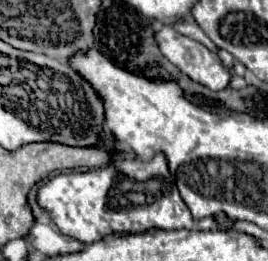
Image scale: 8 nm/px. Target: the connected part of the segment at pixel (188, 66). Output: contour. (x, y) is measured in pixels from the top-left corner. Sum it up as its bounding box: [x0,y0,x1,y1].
[156,25,232,91]

